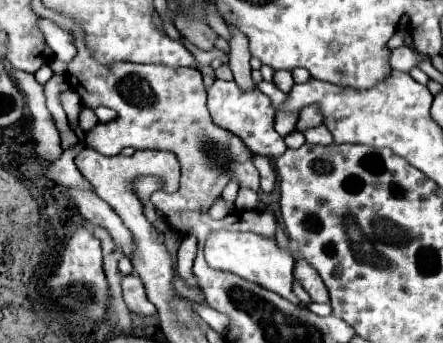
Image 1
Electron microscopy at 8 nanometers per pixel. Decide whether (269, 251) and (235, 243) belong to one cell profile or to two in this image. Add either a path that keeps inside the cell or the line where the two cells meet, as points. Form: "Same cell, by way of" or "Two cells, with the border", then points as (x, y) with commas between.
Same cell, by way of (252, 246)

